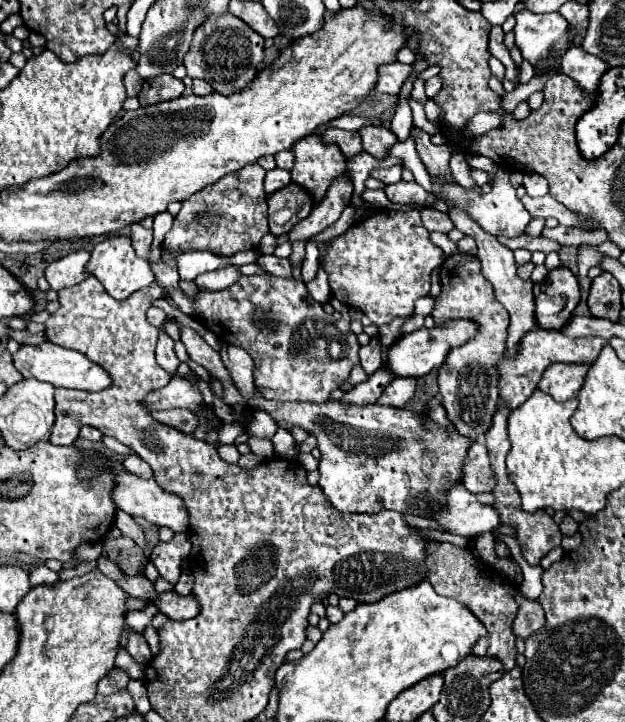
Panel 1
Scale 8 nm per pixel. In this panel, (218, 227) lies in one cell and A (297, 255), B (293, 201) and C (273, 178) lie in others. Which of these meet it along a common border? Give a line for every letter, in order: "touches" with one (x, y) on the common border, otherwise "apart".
A: apart
B: touches (268, 212)
C: touches (263, 184)

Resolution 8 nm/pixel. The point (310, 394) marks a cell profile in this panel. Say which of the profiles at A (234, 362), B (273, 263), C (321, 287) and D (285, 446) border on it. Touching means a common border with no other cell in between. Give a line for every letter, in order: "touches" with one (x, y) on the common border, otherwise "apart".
A: touches (247, 354)
B: touches (280, 277)
C: touches (311, 296)
D: apart

